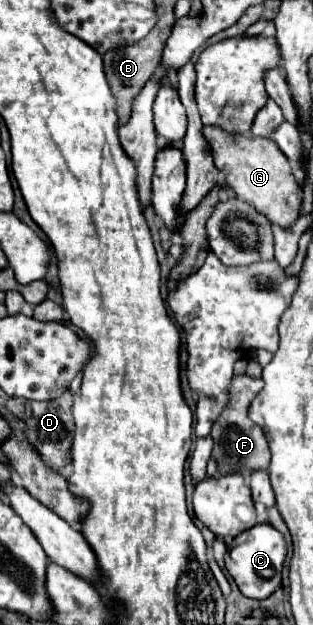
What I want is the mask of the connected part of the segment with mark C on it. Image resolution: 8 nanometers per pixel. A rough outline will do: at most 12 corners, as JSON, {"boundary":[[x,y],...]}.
{"boundary":[[257,524],[229,544],[225,566],[247,598],[281,586],[283,534]]}

